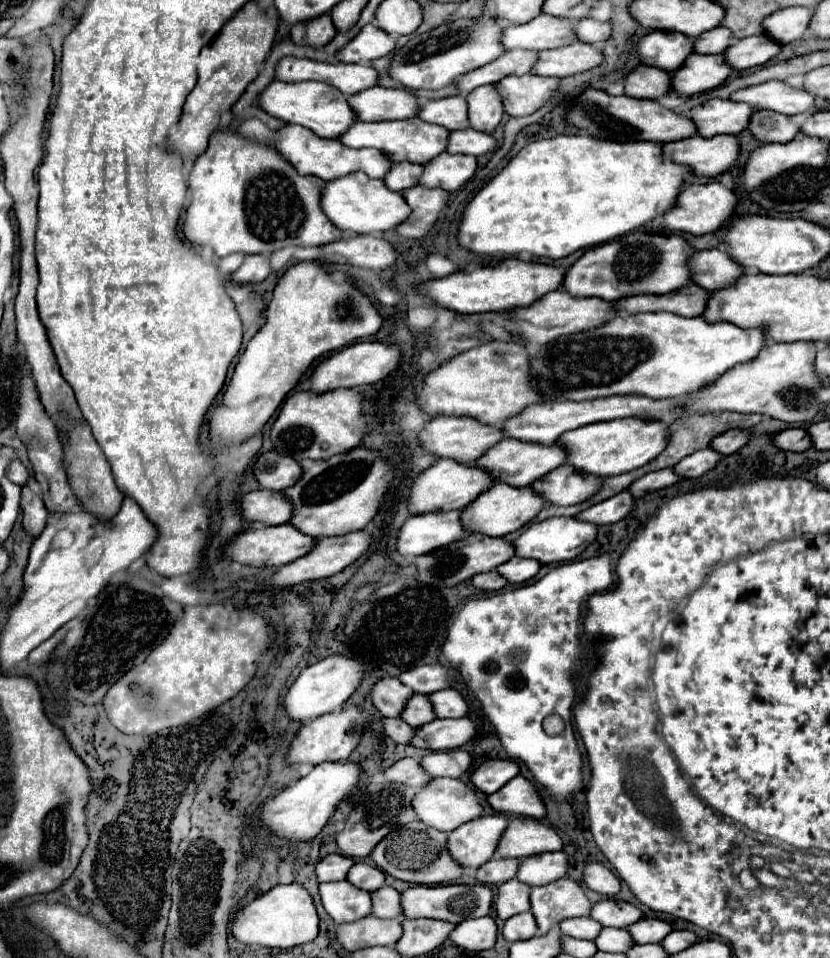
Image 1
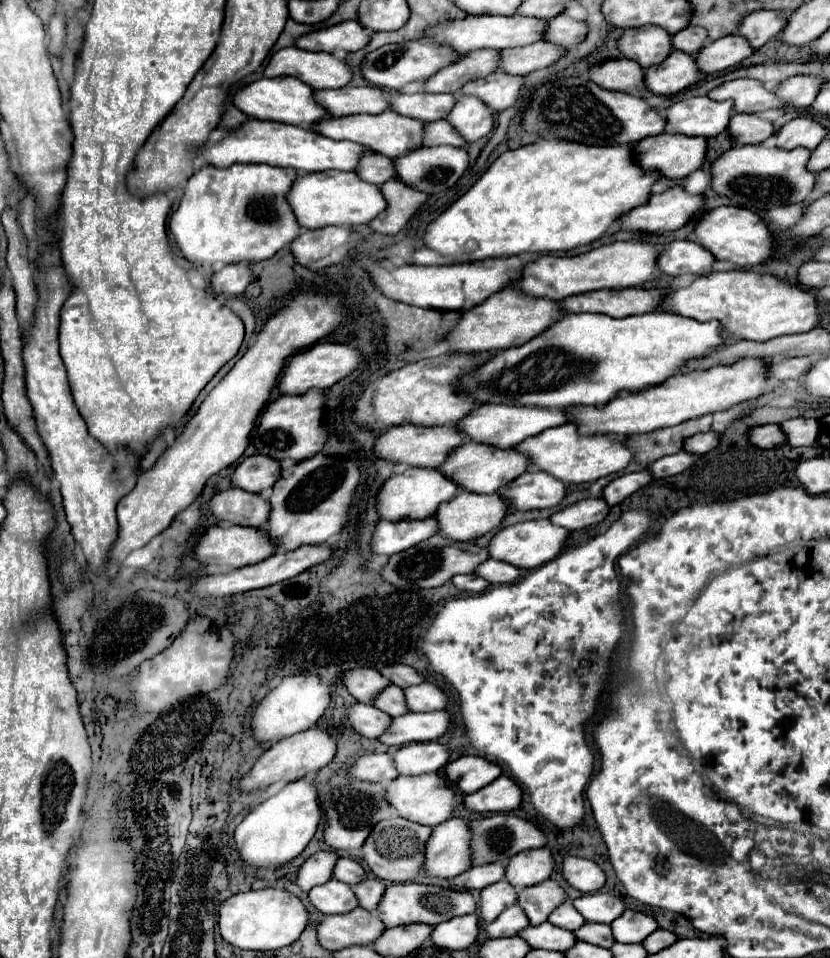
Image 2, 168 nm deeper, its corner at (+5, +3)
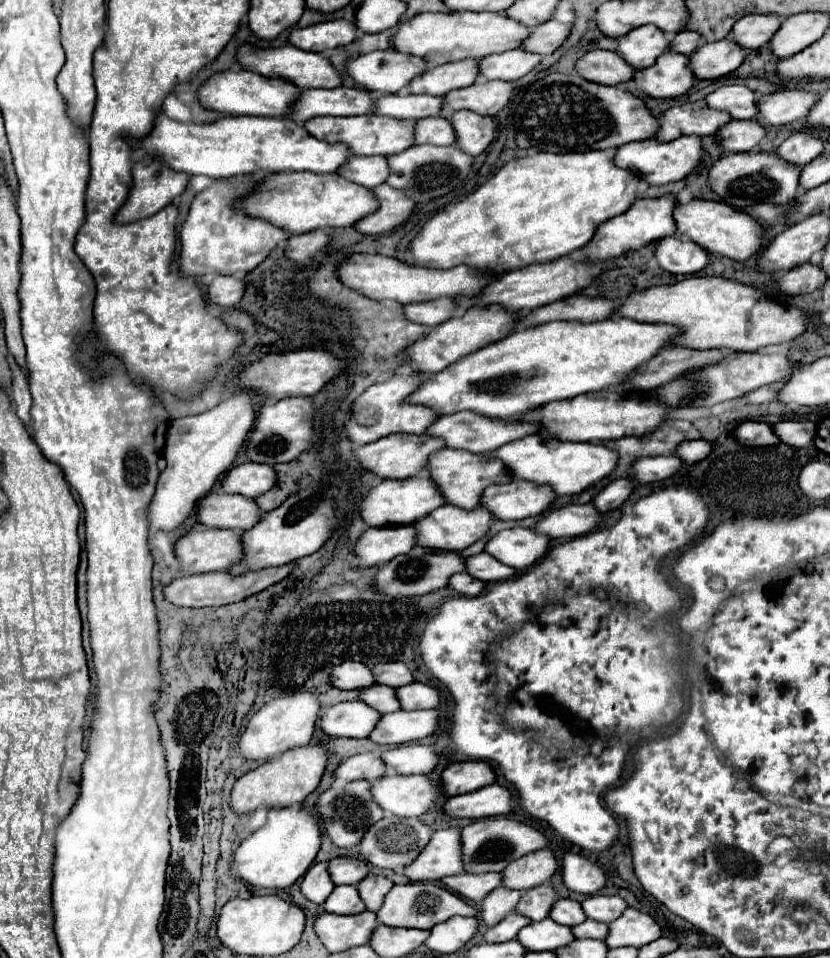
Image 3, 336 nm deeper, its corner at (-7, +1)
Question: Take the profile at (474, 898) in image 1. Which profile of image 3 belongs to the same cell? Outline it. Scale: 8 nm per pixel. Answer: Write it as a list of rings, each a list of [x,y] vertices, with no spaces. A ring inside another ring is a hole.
[[[410,882],[410,884],[396,884],[388,894],[386,900],[382,904],[382,908],[378,910],[378,920],[386,926],[396,926],[396,928],[422,928],[422,930],[430,930],[436,924],[452,918],[452,916],[476,916],[478,910],[474,906],[470,906],[466,900],[462,900],[460,896],[452,894],[446,888],[440,888],[432,882]]]

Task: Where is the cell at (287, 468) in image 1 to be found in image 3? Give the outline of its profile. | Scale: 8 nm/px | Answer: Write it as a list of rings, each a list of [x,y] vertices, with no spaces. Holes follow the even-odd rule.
[[[244,462],[226,474],[222,482],[222,492],[242,494],[246,498],[258,498],[260,494],[272,490],[276,486],[276,480],[278,480],[276,470],[272,466]]]

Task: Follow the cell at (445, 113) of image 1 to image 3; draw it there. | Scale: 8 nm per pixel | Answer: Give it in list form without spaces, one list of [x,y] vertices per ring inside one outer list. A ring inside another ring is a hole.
[[[384,94],[376,100],[374,112],[382,116],[394,116],[402,120],[420,120],[440,114],[444,98],[428,94]]]

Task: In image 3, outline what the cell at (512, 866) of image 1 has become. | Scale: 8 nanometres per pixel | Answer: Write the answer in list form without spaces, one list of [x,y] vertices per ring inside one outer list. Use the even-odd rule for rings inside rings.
[[[464,872],[460,876],[448,876],[442,882],[452,892],[456,892],[472,902],[482,902],[484,896],[488,896],[494,888],[498,888],[502,884],[502,874],[488,872],[484,876],[476,876],[476,874]]]

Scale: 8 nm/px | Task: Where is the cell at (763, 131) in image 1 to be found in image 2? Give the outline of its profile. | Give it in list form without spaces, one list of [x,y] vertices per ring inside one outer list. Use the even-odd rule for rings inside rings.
[[[734,114],[728,124],[728,134],[736,144],[760,144],[774,134],[774,128],[754,114]]]

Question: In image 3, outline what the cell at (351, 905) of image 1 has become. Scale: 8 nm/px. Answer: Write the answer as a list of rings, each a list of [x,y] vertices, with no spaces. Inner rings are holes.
[[[336,886],[326,898],[324,908],[332,914],[360,914],[366,910],[356,886]]]

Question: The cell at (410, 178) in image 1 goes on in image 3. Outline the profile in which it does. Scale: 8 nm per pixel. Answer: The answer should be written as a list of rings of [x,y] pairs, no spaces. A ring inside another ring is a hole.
[[[352,156],[348,164],[338,170],[350,182],[356,182],[364,188],[376,188],[388,178],[388,160],[386,156]]]

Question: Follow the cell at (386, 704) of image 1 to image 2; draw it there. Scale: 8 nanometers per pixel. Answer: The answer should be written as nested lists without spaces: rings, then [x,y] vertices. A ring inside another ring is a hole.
[[[354,668],[354,670],[346,670],[342,672],[340,676],[342,684],[348,688],[348,692],[358,700],[358,702],[364,702],[364,704],[372,704],[372,698],[384,690],[384,686],[388,686],[390,682],[386,682],[382,678],[382,674],[378,670],[372,670],[372,668]]]

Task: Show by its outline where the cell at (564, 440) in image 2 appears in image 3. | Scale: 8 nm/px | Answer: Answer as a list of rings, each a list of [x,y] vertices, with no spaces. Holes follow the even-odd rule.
[[[540,434],[514,440],[490,456],[500,458],[514,478],[530,480],[536,484],[550,484],[558,496],[580,494],[588,486],[600,482],[616,468],[616,452],[608,450],[604,444],[592,442],[564,442],[558,438],[542,438]]]

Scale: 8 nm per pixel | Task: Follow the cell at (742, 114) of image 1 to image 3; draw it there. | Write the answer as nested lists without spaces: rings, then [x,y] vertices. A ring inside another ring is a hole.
[[[704,100],[686,102],[682,106],[668,108],[660,116],[660,130],[656,138],[662,142],[670,142],[670,140],[676,140],[680,136],[690,136],[690,134],[714,136],[730,120],[732,116],[728,116],[728,112],[708,108]]]

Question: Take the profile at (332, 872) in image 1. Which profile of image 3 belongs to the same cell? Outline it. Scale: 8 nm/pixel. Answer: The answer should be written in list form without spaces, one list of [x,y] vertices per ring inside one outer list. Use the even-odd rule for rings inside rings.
[[[318,862],[314,864],[304,880],[302,880],[302,886],[300,886],[302,894],[316,902],[316,904],[324,904],[324,900],[328,898],[328,894],[334,890],[334,884],[332,884],[332,878],[328,876],[328,864],[326,862]]]

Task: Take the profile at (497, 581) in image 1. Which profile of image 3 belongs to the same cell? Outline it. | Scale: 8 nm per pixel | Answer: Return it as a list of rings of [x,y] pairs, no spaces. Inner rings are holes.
[[[466,572],[462,574],[454,574],[450,578],[450,588],[454,588],[458,594],[464,594],[464,596],[480,596],[482,590],[484,590],[484,582],[482,580],[476,580],[472,576],[468,576]]]

